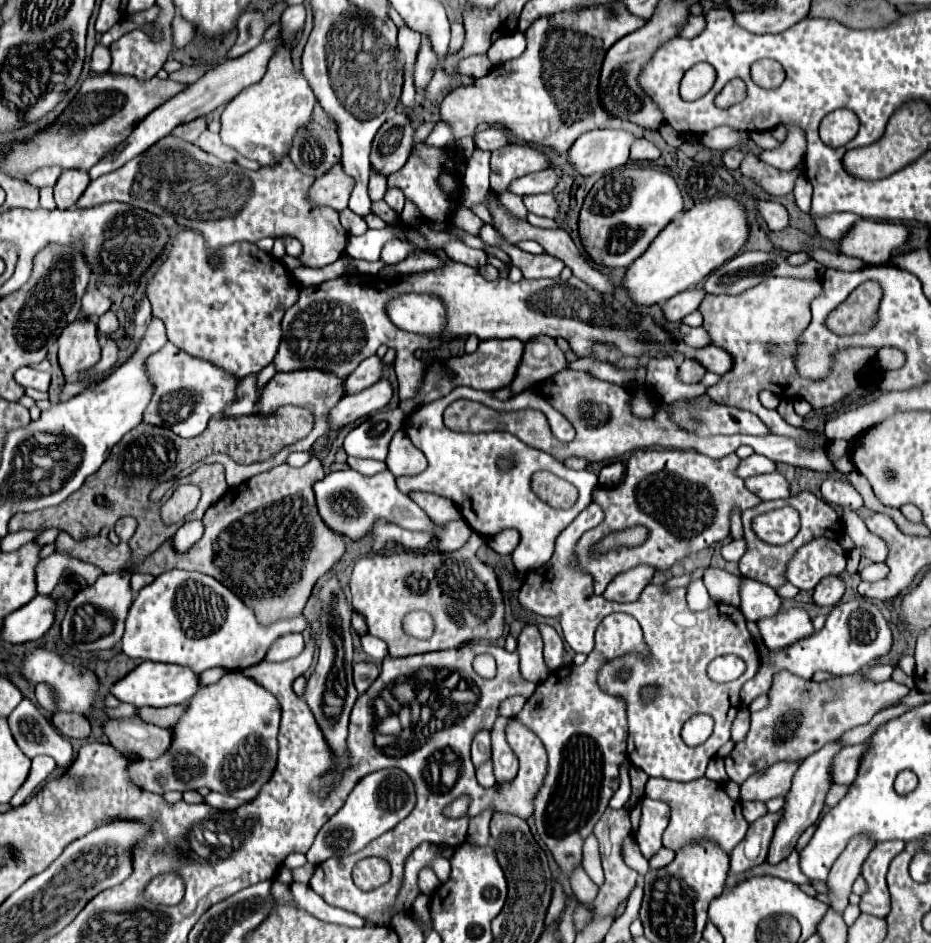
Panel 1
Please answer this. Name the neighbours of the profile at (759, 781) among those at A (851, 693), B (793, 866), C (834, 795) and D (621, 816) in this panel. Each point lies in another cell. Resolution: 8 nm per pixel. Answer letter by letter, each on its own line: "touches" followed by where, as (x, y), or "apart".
A: touches (767, 767)
B: apart
C: apart
D: apart

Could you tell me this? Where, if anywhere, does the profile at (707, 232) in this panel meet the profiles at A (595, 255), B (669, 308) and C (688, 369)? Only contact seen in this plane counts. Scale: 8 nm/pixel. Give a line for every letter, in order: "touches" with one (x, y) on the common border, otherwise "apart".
A: touches (657, 234)
B: touches (681, 292)
C: apart

